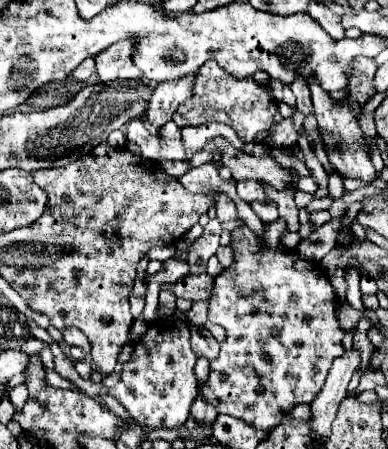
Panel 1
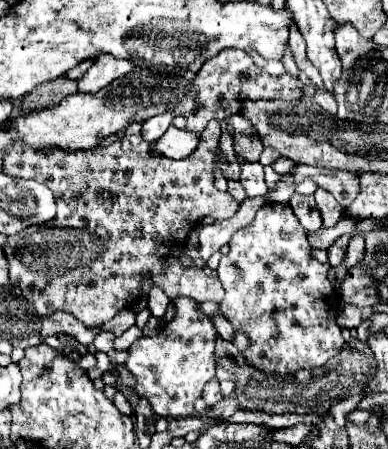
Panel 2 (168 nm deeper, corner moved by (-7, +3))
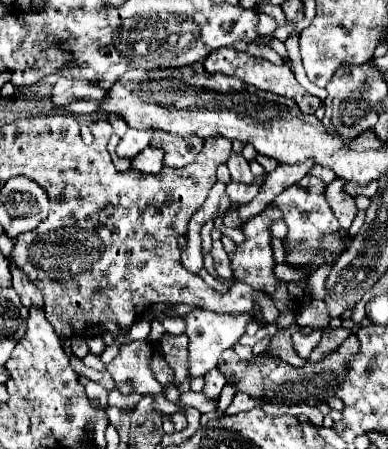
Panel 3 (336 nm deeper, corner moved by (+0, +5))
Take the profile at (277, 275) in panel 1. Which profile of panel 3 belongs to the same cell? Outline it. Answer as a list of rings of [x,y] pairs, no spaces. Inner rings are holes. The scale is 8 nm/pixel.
[[[269,205],[263,213],[255,215],[253,219],[249,219],[245,223],[245,227],[241,227],[245,239],[241,245],[237,245],[237,249],[231,253],[231,269],[233,269],[233,275],[235,275],[235,281],[245,281],[247,285],[263,291],[265,295],[269,295],[275,303],[275,307],[279,307],[279,317],[277,317],[277,329],[283,333],[285,329],[293,327],[295,321],[297,321],[297,313],[299,313],[299,305],[293,297],[289,297],[289,291],[287,291],[287,283],[285,281],[279,281],[273,273],[275,269],[275,257],[273,257],[273,247],[271,247],[271,239],[273,235],[269,233],[269,227],[277,221],[277,219],[283,219],[281,211],[277,211],[273,205]]]

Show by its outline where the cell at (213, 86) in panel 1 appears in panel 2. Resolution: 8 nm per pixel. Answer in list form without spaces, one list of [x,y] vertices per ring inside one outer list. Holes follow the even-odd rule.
[[[224,49],[220,51],[216,57],[212,57],[212,61],[206,61],[200,69],[200,73],[194,77],[194,89],[196,89],[196,103],[200,105],[200,109],[190,115],[190,117],[174,117],[172,125],[184,131],[192,131],[192,133],[202,133],[202,129],[206,127],[206,123],[210,119],[226,119],[234,113],[240,113],[240,103],[238,99],[286,99],[286,97],[294,97],[296,91],[300,89],[300,83],[290,77],[288,73],[272,77],[266,71],[258,69],[250,55],[238,49]]]

